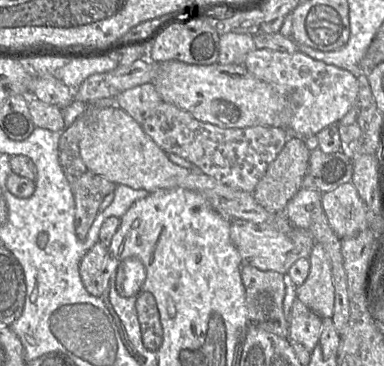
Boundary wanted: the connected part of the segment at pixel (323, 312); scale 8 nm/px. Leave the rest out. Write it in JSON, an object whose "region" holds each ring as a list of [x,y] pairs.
{"region":[[[314,242],[309,256],[310,271],[304,283],[297,287],[297,298],[321,319],[334,313],[335,288],[330,260],[323,246]]]}

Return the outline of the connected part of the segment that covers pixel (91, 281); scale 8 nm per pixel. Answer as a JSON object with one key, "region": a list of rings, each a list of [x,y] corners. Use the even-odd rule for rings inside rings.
{"region":[[[98,241],[82,257],[79,265],[81,280],[86,290],[95,297],[104,293],[104,273],[108,248]]]}

